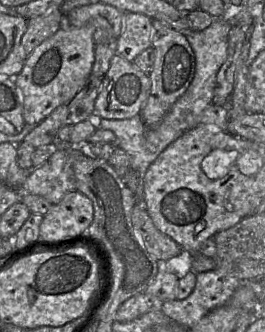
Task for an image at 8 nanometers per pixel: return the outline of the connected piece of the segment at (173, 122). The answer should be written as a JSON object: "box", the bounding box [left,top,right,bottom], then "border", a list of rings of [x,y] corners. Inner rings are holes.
{"box":[101,18,232,204],"border":[[[214,18],[212,24],[202,31],[181,32],[190,43],[196,59],[194,78],[186,92],[173,104],[155,128],[145,125],[140,115],[129,119],[101,119],[102,129],[111,130],[118,139],[118,146],[130,156],[130,167],[125,184],[142,204],[143,180],[149,166],[183,133],[192,128],[194,118],[212,104],[217,73],[227,58],[228,36],[232,26],[223,18]]]}

